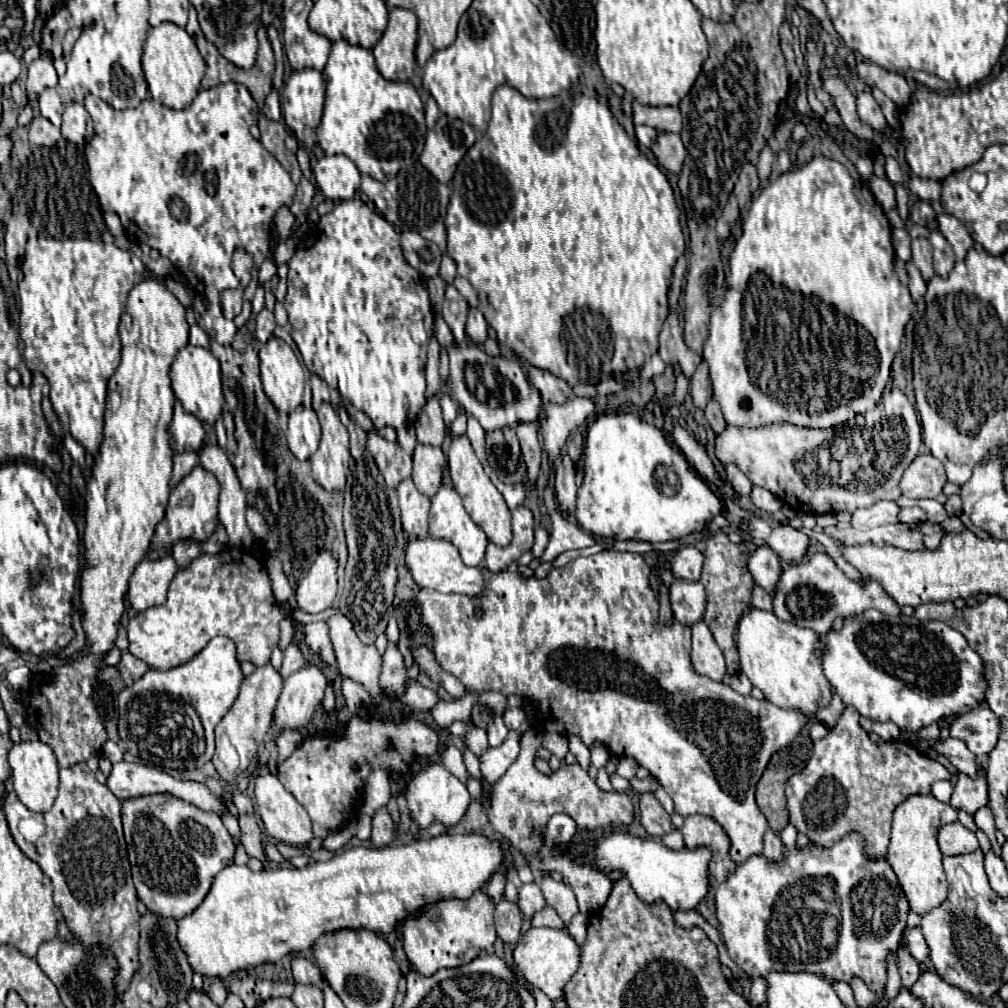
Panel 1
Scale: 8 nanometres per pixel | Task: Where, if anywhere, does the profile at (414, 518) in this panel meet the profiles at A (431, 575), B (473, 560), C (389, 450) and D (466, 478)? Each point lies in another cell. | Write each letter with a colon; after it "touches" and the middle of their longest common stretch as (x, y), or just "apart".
A: touches (418, 537)
B: touches (428, 516)
C: touches (402, 480)
D: apart

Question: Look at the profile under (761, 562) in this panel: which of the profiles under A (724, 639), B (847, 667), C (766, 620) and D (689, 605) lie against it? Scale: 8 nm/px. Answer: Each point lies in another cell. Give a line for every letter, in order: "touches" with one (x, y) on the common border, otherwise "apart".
A: touches (747, 561)
B: apart
C: apart
D: apart

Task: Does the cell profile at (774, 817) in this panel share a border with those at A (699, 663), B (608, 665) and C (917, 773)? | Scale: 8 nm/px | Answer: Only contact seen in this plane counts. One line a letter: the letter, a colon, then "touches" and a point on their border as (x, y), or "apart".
A: apart
B: touches (761, 777)
C: touches (792, 776)

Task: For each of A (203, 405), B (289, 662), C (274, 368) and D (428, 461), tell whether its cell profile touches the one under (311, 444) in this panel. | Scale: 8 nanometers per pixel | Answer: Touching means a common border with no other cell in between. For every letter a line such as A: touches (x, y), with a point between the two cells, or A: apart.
A: apart
B: apart
C: touches (296, 408)
D: apart

